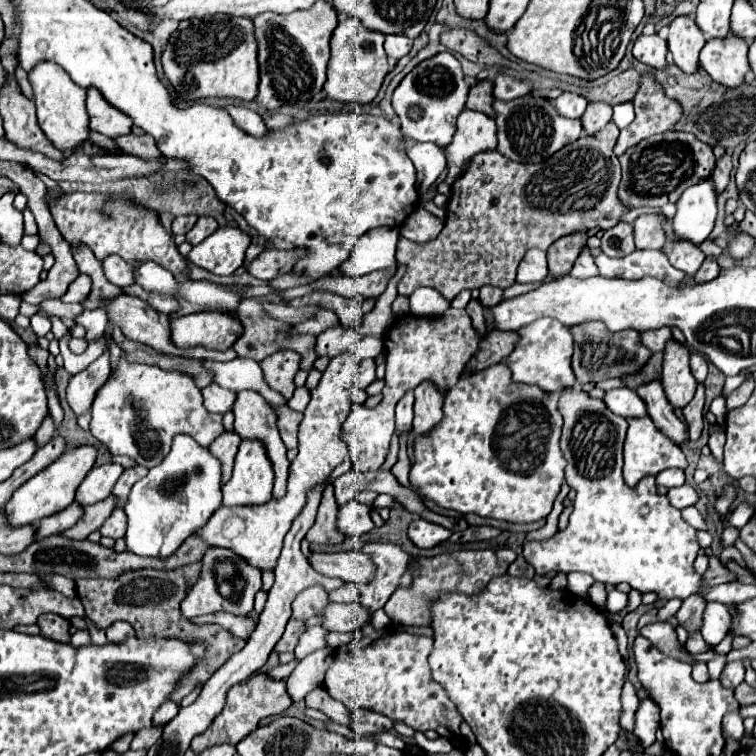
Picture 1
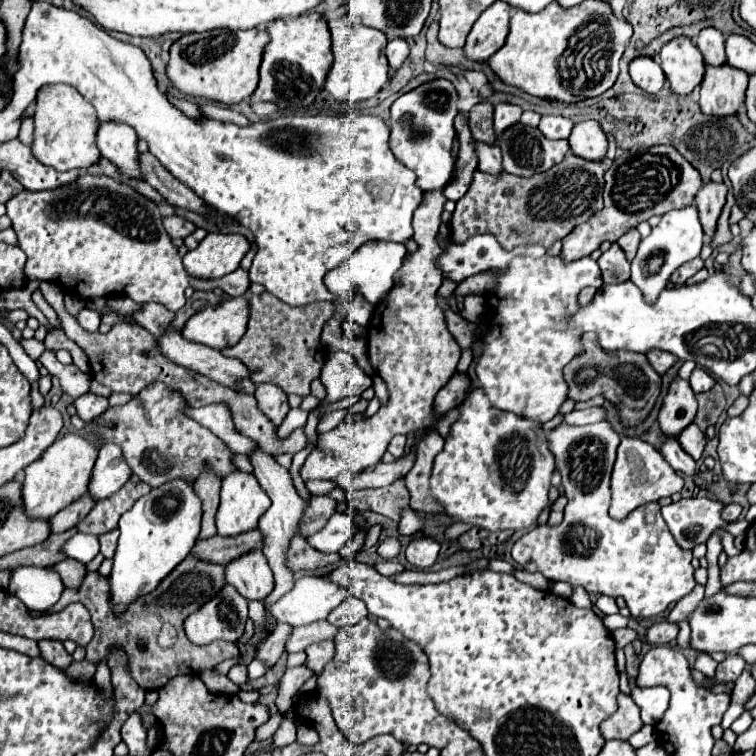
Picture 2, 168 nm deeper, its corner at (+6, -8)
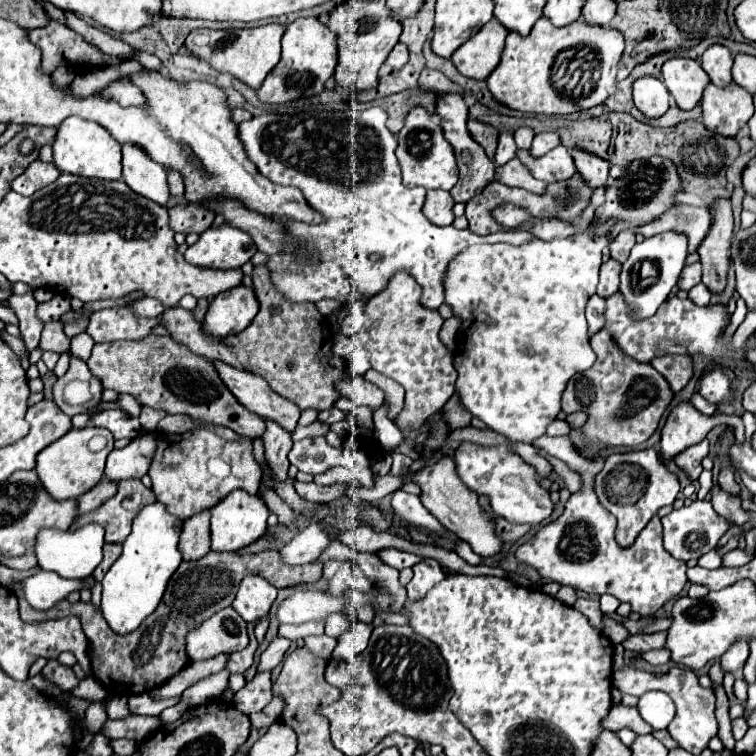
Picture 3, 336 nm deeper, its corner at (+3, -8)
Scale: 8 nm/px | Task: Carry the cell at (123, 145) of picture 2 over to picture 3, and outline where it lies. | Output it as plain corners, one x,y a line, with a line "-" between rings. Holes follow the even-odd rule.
123,144
123,182
137,194
167,206
169,184
167,172
153,162
139,146

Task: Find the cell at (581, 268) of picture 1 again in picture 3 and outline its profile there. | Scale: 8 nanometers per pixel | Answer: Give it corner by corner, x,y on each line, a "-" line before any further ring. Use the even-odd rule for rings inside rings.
591,296
587,302
587,324
589,324
589,336
597,334
605,326
605,300
601,296

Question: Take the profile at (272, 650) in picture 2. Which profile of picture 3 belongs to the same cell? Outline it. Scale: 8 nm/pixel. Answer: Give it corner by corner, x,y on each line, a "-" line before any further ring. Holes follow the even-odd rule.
255,674
255,678
251,682
245,684
243,690
239,690
233,696
233,704
241,714
253,714
253,712
261,712
269,702
271,702
273,694
271,694
271,674

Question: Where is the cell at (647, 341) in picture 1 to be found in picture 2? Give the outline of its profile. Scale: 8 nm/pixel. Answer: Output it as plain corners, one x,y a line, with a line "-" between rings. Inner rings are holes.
648,350
646,354
650,366
658,372
658,374
664,374
674,362
678,362
678,358
674,354
664,354
664,350

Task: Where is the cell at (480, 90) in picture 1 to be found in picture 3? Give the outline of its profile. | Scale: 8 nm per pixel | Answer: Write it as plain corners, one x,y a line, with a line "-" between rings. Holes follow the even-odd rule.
469,120
467,122
467,130
471,134
471,138
483,146
485,154
493,160
495,156
495,150
497,150
497,130
493,126
487,126
487,124
481,124
481,122
475,122
475,120

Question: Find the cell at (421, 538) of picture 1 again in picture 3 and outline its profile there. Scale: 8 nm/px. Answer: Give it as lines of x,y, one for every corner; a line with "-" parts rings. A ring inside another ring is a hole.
427,558
427,560
419,562
419,564
415,564
415,566
413,566
413,572
415,572
413,580
407,584
407,596
409,596
411,600
425,598
425,594
427,594
437,582
441,582
441,580
445,578
445,574
443,574
439,562
433,560
433,558

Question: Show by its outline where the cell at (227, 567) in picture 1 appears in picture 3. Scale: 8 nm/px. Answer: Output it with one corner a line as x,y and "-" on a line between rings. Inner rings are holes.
231,606
219,610
187,634
187,654
193,662
209,660
219,654
233,654
247,646
247,624

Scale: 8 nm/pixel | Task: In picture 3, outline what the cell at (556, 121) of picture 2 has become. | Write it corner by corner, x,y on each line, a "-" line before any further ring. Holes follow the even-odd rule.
543,132
543,134
535,134
529,154
531,154
533,158
537,158
537,156
547,154
547,152
549,152
549,150
553,150
555,146
559,146
559,136
557,136
557,132

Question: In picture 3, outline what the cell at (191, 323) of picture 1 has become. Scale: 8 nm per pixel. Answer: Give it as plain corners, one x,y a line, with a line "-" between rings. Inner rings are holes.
241,284
241,286
235,286
233,290
227,290
227,292
221,292
221,294
215,296
215,300
211,302
203,324
205,324
205,330
211,332
211,336
225,338
229,334
245,330
253,322
257,312
259,312
259,300
255,298
255,290

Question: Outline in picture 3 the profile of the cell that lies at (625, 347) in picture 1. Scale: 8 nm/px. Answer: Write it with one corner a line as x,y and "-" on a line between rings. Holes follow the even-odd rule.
605,330
597,332
595,338
591,338
591,348
595,350
597,360
589,370
569,380
563,392
563,412
589,414
587,422
581,428
587,442
599,448
615,448
615,446
633,448
645,442
657,430
657,424
675,394
667,386
667,380
659,372
655,372
651,364
627,358
627,354
623,354
623,350
619,350
619,346
611,342
611,334
607,334
-
613,374
621,374
619,384
613,388
605,388
607,378
-
625,404
631,404
631,416
621,414
621,408

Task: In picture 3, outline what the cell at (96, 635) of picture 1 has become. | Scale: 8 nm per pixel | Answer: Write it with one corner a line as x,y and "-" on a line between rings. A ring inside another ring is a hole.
93,702
93,704
87,708
87,712
85,712
85,722
87,722
89,732
93,732
93,734
99,732
99,728
107,722
107,714
105,714
101,702

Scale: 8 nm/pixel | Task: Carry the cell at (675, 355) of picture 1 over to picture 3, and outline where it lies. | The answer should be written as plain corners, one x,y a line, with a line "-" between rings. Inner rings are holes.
689,402
675,406
665,422
665,428
661,430
661,442
659,442
661,462
667,464
677,454
687,450
687,446
695,446
697,442
701,442
713,426
723,423
734,430
736,443
744,442
745,430
741,417
726,414
703,416

